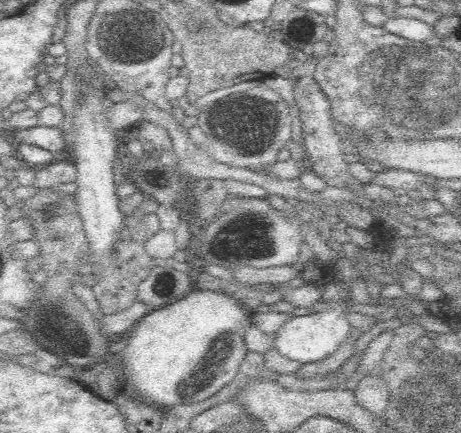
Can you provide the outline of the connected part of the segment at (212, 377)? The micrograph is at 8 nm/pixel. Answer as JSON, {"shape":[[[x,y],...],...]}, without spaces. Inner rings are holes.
{"shape":[[[194,286],[181,300],[175,301],[175,304],[168,304],[167,306],[157,308],[157,310],[147,313],[136,324],[133,330],[125,336],[124,342],[118,348],[118,352],[120,353],[120,356],[122,356],[122,371],[124,372],[125,389],[134,391],[139,397],[143,397],[143,399],[146,399],[155,406],[159,406],[163,409],[170,409],[177,404],[201,402],[211,396],[215,396],[220,388],[225,387],[226,384],[229,384],[235,378],[241,363],[248,355],[248,348],[246,347],[243,334],[245,327],[249,326],[249,320],[251,320],[249,309],[246,308],[238,298],[232,296],[232,294],[227,294],[220,290],[201,290]]]}

